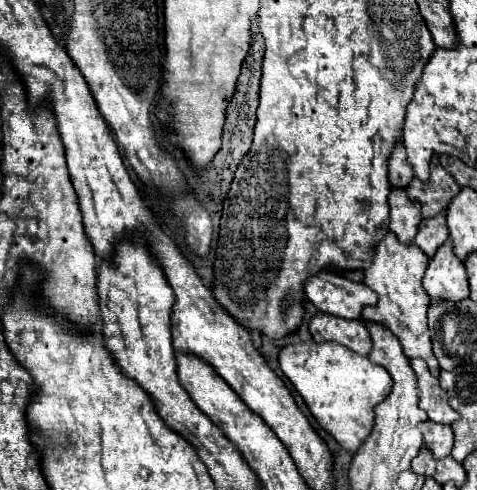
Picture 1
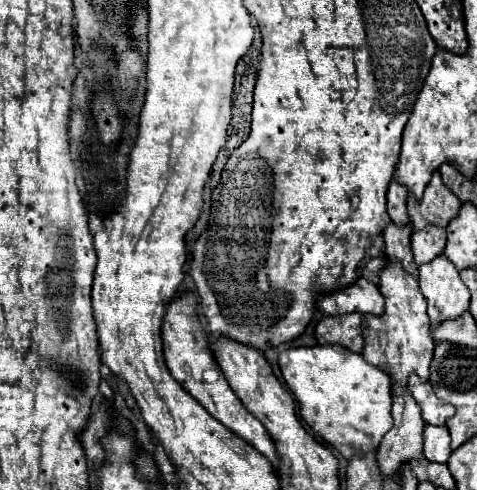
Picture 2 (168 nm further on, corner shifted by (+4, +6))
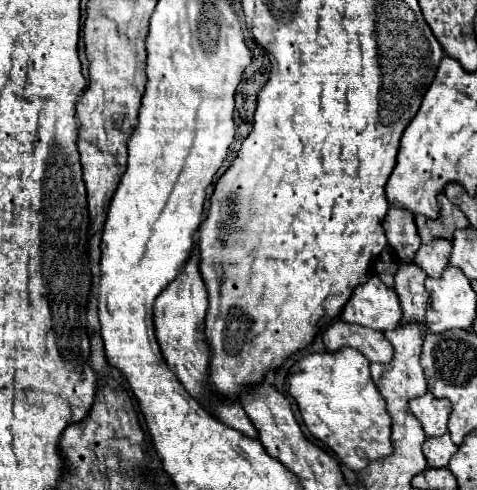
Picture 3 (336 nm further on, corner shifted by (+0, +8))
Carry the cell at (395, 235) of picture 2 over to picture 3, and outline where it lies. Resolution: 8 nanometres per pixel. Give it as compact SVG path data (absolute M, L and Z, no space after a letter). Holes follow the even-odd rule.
M414 262L400 264L400 268L396 272L394 290L400 298L404 322L410 322L410 320L424 322L426 300L428 300L424 280L426 280L426 272L418 264L414 264Z

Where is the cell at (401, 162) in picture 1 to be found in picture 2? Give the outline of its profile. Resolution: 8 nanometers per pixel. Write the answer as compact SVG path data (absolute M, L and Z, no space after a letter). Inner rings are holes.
M392 182L388 188L388 214L390 214L390 220L398 226L410 224L406 214L406 198L408 198L406 186L398 186L396 182Z

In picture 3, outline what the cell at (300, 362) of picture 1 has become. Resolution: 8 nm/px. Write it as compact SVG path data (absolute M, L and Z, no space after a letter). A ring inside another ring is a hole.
M354 348L336 352L308 354L296 362L288 376L288 394L298 402L306 428L328 444L336 456L353 471L368 466L368 462L388 456L390 444L390 414L370 376L370 362Z

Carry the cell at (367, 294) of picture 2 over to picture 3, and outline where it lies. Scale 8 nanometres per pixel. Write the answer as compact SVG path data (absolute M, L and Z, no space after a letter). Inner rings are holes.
M372 276L366 284L358 286L346 306L340 312L340 320L360 324L374 330L394 330L400 322L402 310L398 296L378 276Z

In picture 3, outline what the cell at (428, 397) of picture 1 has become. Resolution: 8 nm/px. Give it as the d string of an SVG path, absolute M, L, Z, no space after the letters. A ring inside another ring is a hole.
M426 392L424 396L410 400L408 408L422 422L426 436L442 436L446 432L448 416L452 412L448 400L438 400L432 392Z

